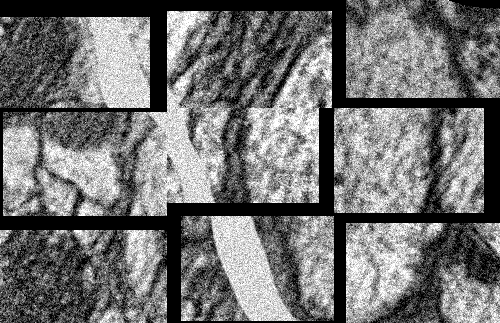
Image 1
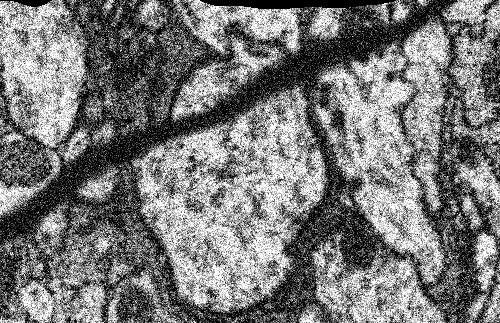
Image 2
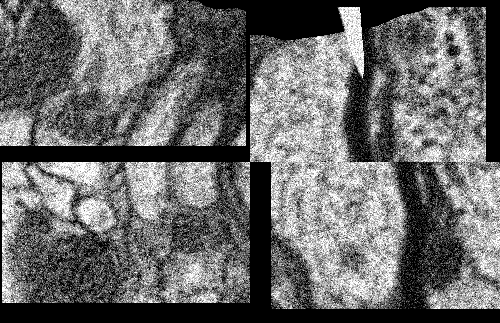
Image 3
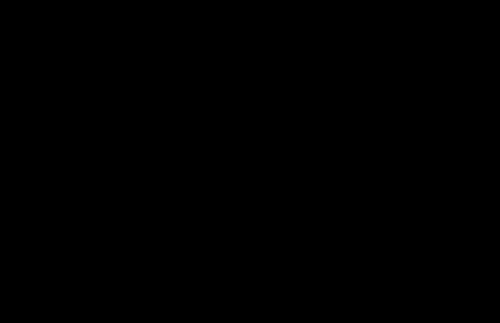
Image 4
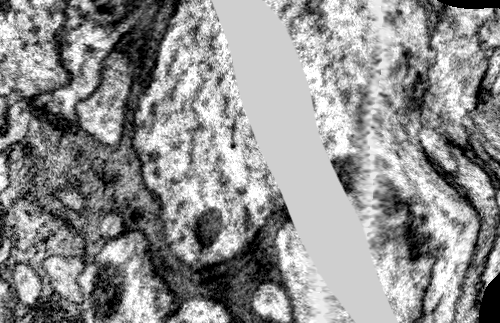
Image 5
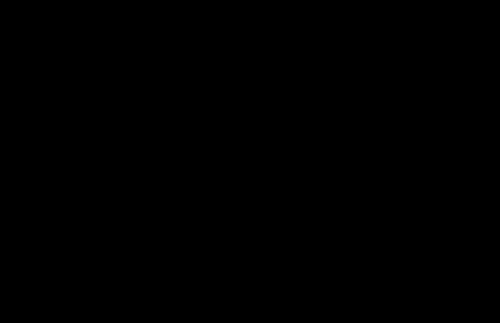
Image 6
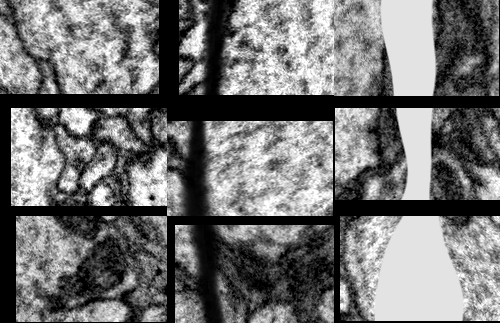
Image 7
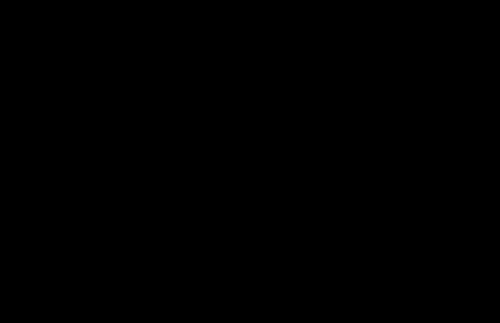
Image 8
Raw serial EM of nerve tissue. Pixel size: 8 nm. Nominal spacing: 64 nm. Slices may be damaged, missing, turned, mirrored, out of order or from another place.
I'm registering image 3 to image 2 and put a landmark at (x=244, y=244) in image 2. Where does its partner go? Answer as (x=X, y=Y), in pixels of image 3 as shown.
(x=383, y=261)

